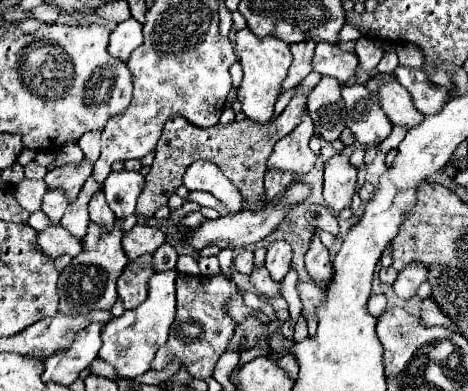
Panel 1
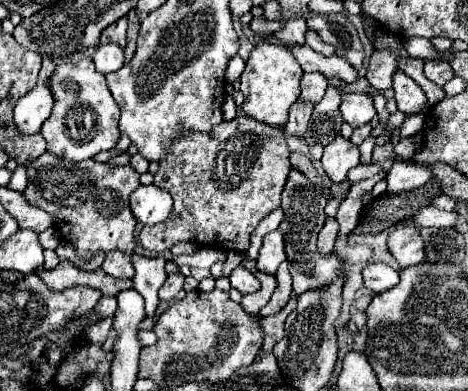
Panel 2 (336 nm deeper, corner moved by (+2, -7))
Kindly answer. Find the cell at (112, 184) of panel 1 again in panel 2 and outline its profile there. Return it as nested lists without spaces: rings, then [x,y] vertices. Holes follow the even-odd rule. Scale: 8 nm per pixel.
[[[140,185],[130,195],[130,207],[138,221],[144,225],[156,225],[168,219],[172,211],[172,197],[156,185]]]

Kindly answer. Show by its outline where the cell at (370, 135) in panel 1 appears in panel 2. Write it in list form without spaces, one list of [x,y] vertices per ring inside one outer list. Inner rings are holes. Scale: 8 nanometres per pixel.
[[[342,93],[340,113],[344,121],[348,121],[352,127],[360,127],[364,123],[370,123],[376,117],[374,99],[366,93]]]

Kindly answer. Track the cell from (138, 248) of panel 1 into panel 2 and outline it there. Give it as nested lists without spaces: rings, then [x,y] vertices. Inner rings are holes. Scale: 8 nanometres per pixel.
[[[122,251],[106,253],[100,269],[104,273],[116,277],[116,279],[132,279],[134,277],[134,267],[130,263],[130,253],[122,253]]]

